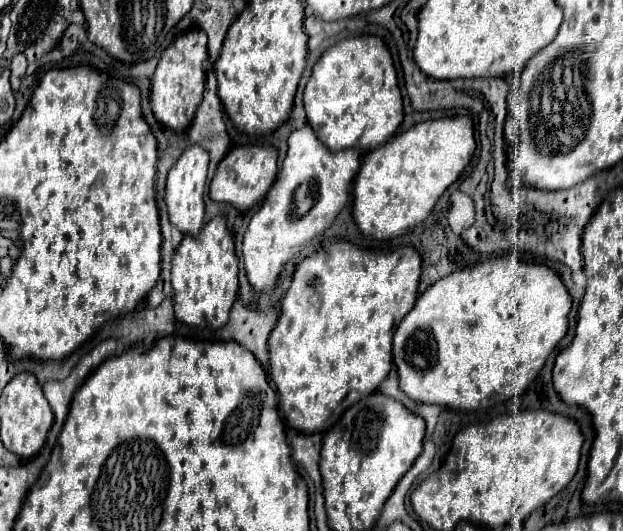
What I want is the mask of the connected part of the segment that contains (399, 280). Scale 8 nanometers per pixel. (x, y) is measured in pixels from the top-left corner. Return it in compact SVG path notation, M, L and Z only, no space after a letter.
M336 241L326 249L316 251L314 255L306 257L294 271L290 289L286 291L286 297L282 299L282 315L276 321L276 327L270 333L268 339L268 347L270 347L270 379L276 385L278 391L278 407L288 423L288 427L300 431L300 433L312 433L312 431L328 431L328 427L332 427L332 423L336 423L336 419L340 419L340 415L352 407L352 403L358 403L360 399L364 399L366 395L374 393L378 389L378 385L386 379L390 367L392 367L392 337L394 331L398 327L398 323L402 321L402 317L414 307L414 301L418 297L418 279L420 279L420 271L422 271L422 259L418 255L416 249L412 247L398 247L396 251L390 253L370 253L368 249L360 249L348 241Z

